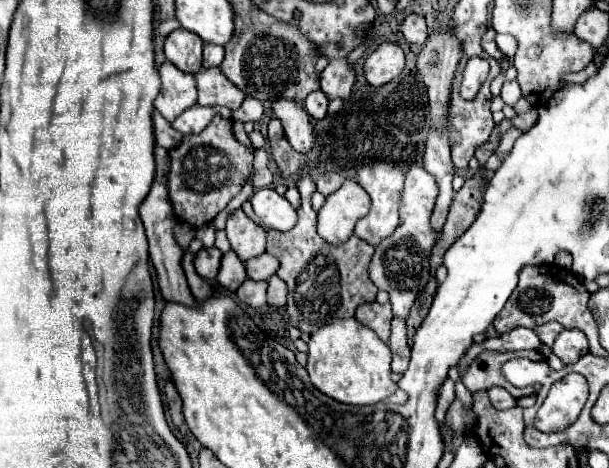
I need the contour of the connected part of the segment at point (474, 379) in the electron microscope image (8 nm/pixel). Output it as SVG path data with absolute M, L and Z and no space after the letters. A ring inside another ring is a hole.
M481 351L473 363L465 369L465 375L461 375L461 381L463 385L477 393L477 391L485 391L493 385L499 385L499 387L505 387L515 399L523 397L523 395L533 395L537 391L535 385L529 385L529 387L523 387L523 389L517 389L513 387L511 383L505 381L505 377L501 375L501 365L513 357L527 357L527 359L533 359L533 361L541 361L543 355L539 351L519 351L519 353L495 353L495 351Z

